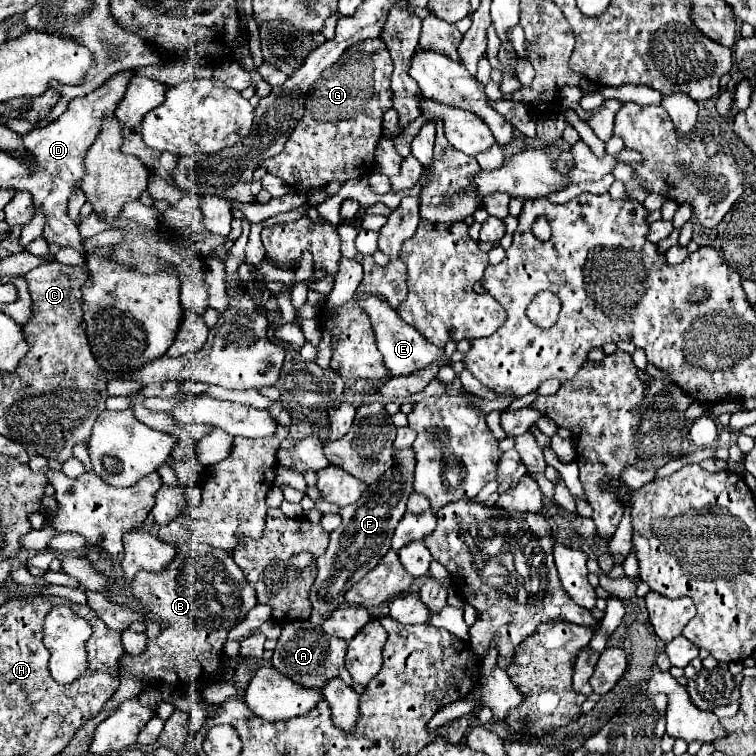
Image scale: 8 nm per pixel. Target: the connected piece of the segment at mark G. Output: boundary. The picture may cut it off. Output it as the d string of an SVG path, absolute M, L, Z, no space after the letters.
M381 38L363 40L357 44L357 52L361 56L343 56L313 84L305 104L305 118L299 120L283 152L261 164L293 190L315 190L331 180L353 180L373 170L373 152L383 136L383 114L393 106L393 62Z

